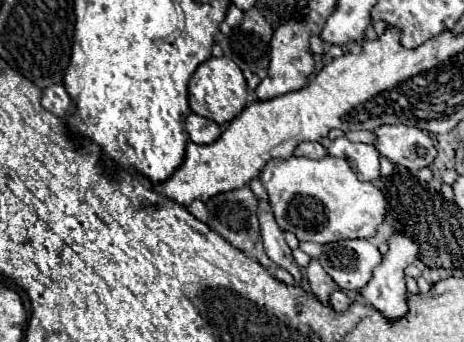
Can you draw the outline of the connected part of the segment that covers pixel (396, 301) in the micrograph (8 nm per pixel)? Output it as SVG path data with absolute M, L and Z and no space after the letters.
M395 231L391 233L389 241L389 251L383 255L383 261L381 265L373 271L373 277L371 281L367 283L367 287L361 289L361 295L363 299L375 307L385 319L389 321L399 321L401 317L407 315L409 307L407 307L407 299L409 299L409 291L407 291L407 285L405 285L405 269L419 257L419 245L407 237L403 231Z

